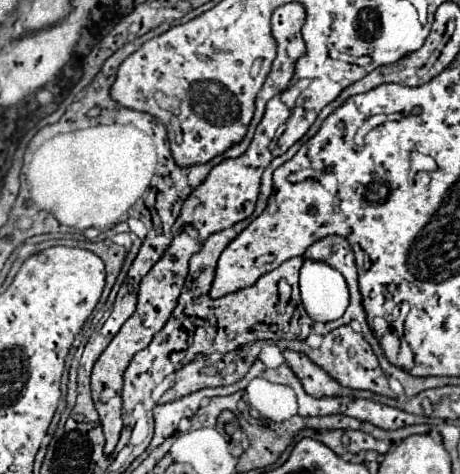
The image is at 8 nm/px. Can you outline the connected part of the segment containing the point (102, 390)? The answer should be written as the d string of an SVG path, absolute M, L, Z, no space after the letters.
M138 291L138 305L134 315L122 325L122 329L116 333L116 337L110 341L110 345L104 349L104 353L100 355L100 359L92 369L92 397L106 435L106 445L104 445L106 455L114 451L122 431L122 399L120 399L122 375L130 359L152 341L152 337L164 327L168 317L170 317L170 291Z

